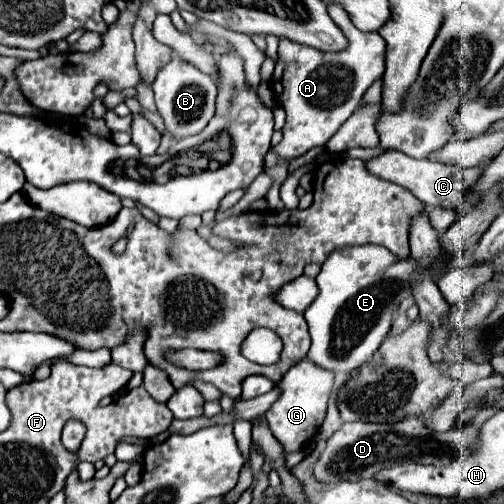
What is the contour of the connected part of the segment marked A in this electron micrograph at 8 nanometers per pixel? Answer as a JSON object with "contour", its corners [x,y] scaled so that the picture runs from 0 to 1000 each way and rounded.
{"contour":[[[655,10],[651,26],[667,42],[667,50],[690,69],[690,97],[679,105],[635,105],[619,93],[579,85],[571,77],[556,77],[552,93],[552,121],[548,121],[548,141],[536,161],[548,196],[556,212],[563,216],[567,208],[567,248],[563,248],[563,276],[544,292],[544,300],[563,315],[548,331],[532,339],[532,347],[542,355],[542,367],[528,385],[534,413],[550,423],[550,403],[560,403],[554,377],[560,359],[571,347],[571,315],[595,312],[619,292],[643,288],[675,252],[679,244],[706,220],[706,212],[718,200],[722,181],[762,145],[762,101],[766,101],[766,81],[754,73],[750,62],[738,65],[718,65],[706,58],[675,18],[675,10]]]}

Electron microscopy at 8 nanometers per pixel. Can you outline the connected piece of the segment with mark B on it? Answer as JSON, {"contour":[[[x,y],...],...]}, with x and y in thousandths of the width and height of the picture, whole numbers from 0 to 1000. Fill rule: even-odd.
{"contour":[[[341,117],[333,129],[325,129],[310,149],[302,177],[310,188],[310,216],[321,228],[333,264],[353,276],[397,264],[429,220],[429,165],[417,149],[361,117]]]}

